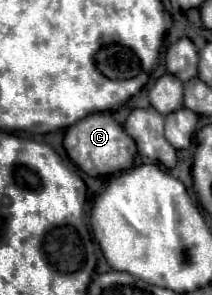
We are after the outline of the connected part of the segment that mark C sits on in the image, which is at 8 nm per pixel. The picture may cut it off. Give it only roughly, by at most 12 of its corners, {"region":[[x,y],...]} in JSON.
{"region":[[110,113],[68,127],[64,149],[90,177],[132,167],[136,143]]}

